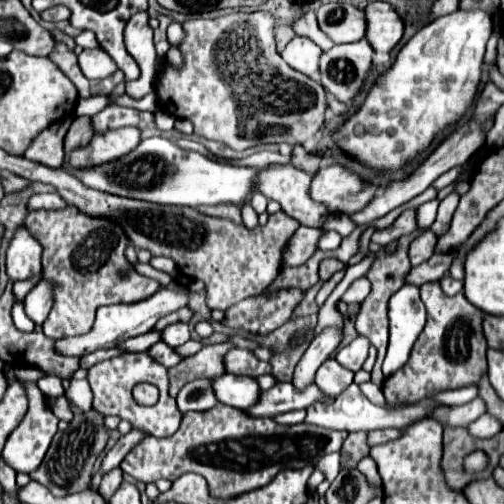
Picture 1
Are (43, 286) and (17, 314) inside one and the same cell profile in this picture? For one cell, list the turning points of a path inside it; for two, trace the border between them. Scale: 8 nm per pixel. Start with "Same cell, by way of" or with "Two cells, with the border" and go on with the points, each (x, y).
Two cells, with the border (22, 303), (26, 316), (29, 317), (29, 319), (36, 325), (37, 329)

